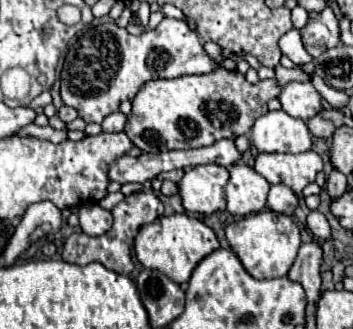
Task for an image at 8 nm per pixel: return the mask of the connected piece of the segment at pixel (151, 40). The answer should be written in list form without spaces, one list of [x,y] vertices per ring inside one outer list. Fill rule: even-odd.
[[[165,17],[155,29],[147,29],[143,35],[131,35],[127,33],[127,29],[121,29],[115,23],[103,23],[97,27],[89,27],[69,47],[61,69],[61,99],[63,105],[75,107],[85,123],[101,123],[109,113],[117,111],[123,101],[133,99],[137,91],[151,79],[177,79],[183,75],[209,73],[217,67],[217,61],[207,57],[207,53],[203,51],[199,35],[191,31],[185,21]]]

